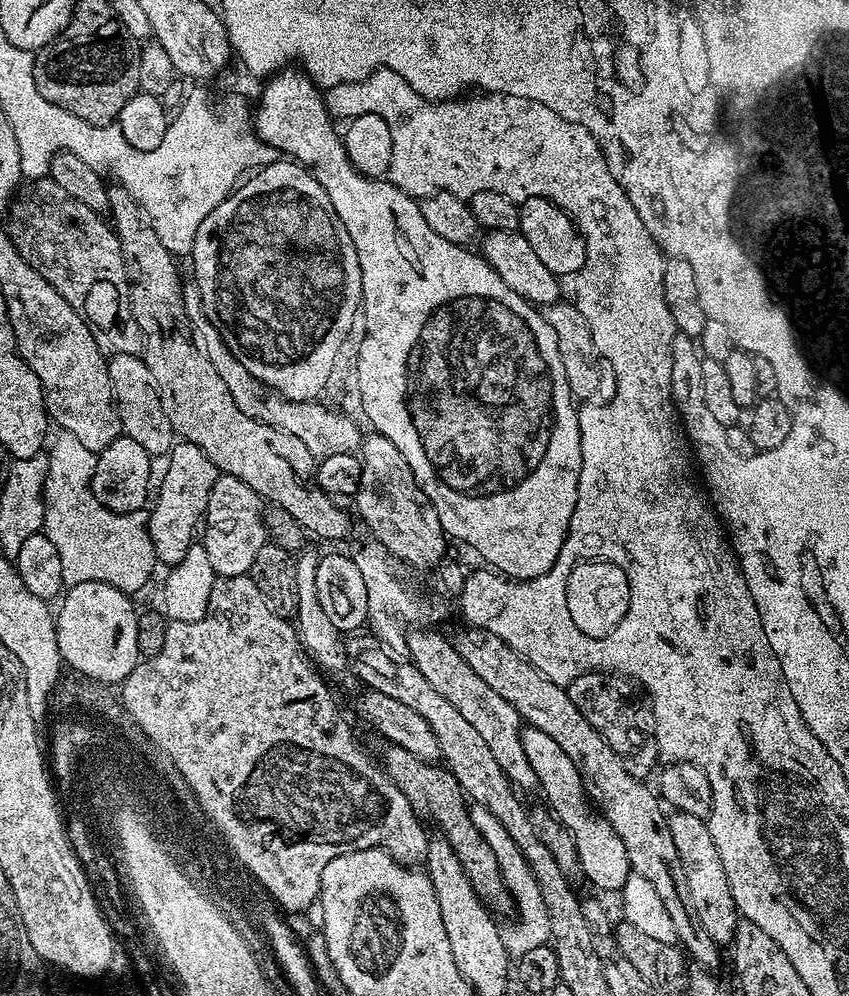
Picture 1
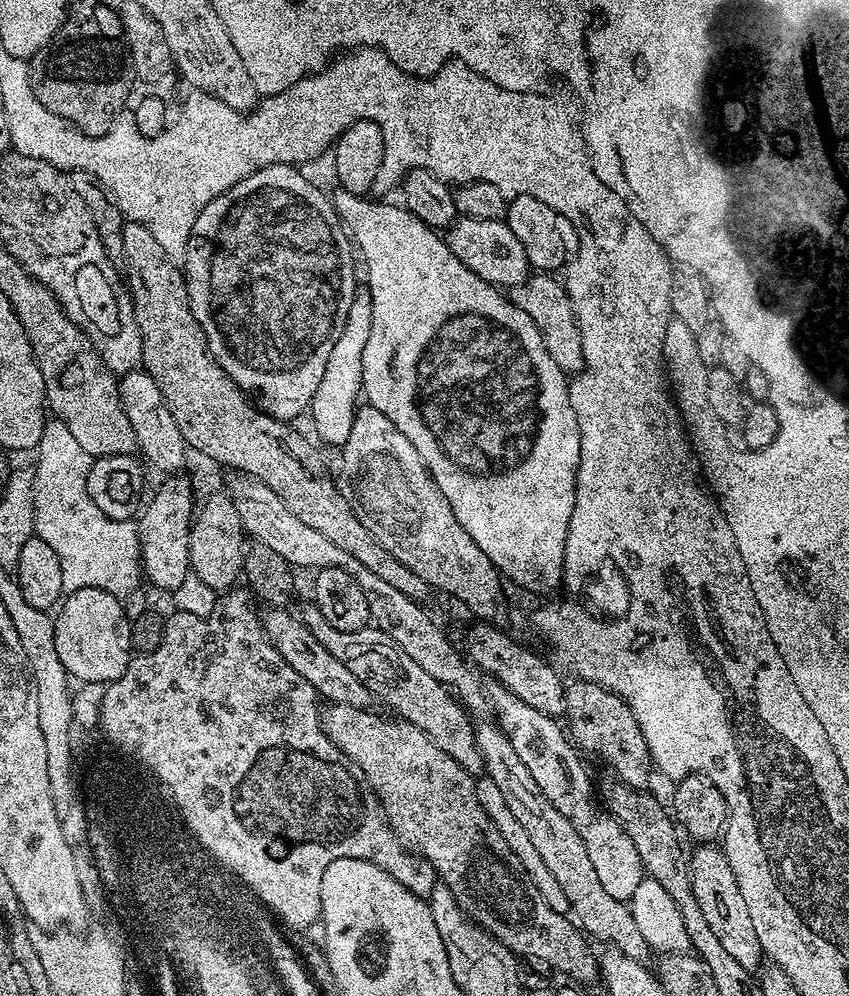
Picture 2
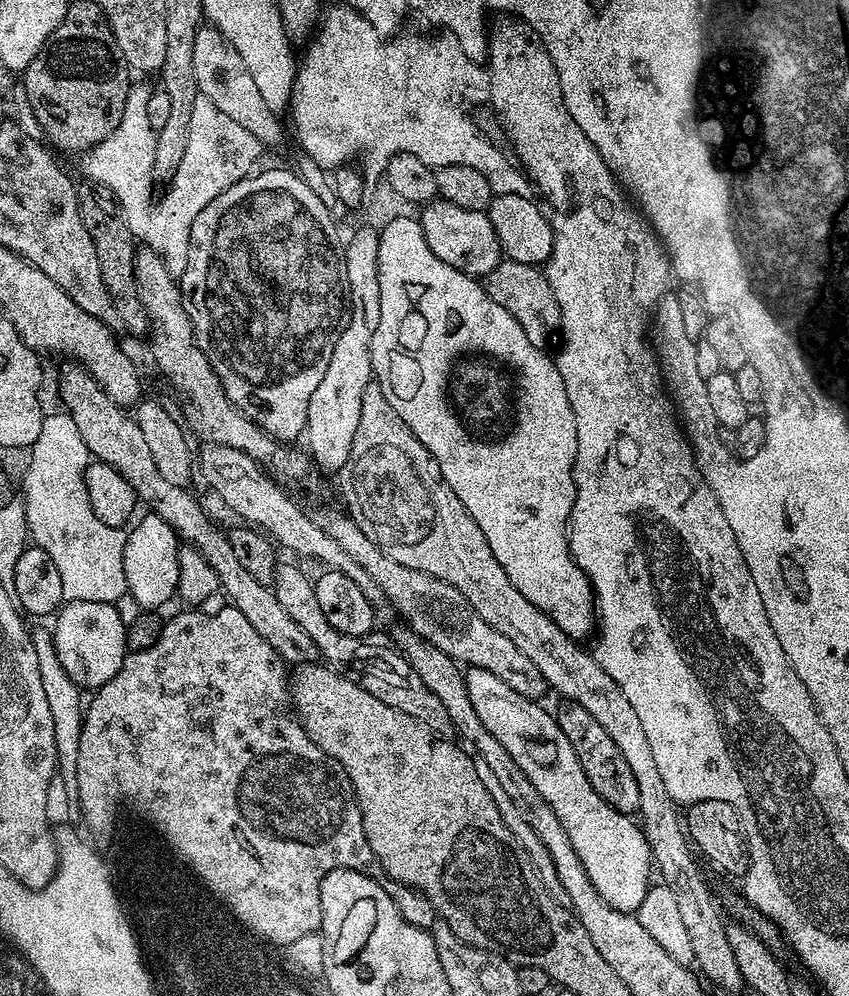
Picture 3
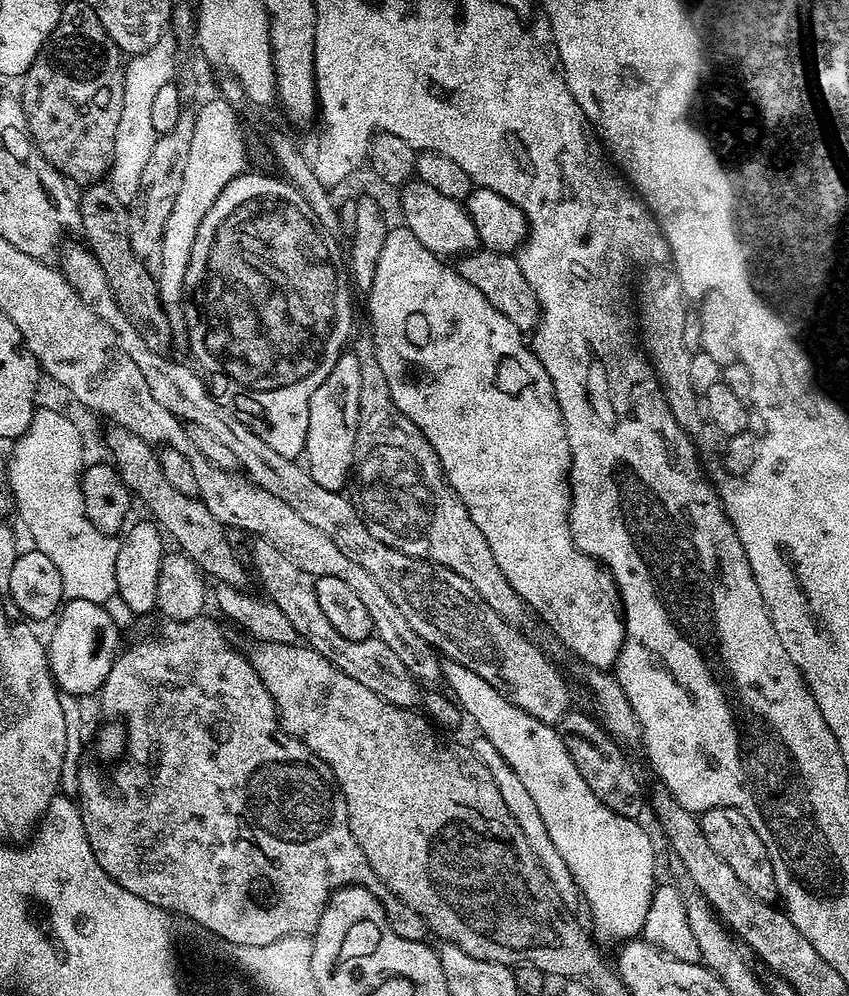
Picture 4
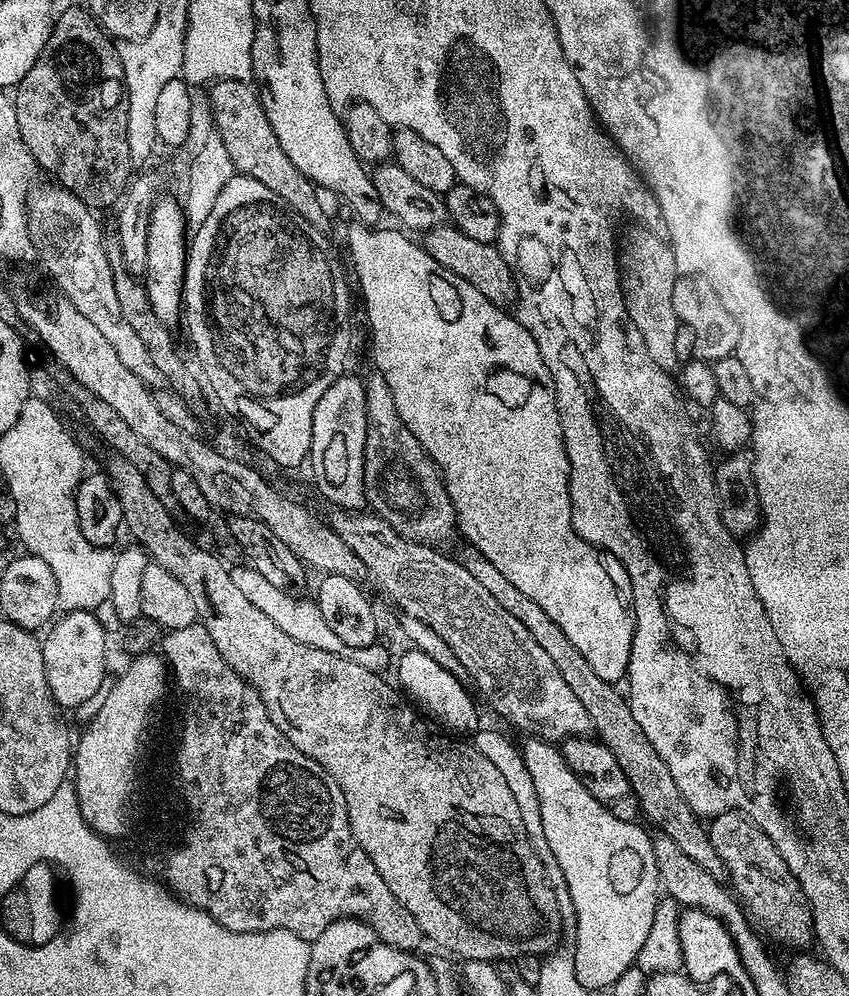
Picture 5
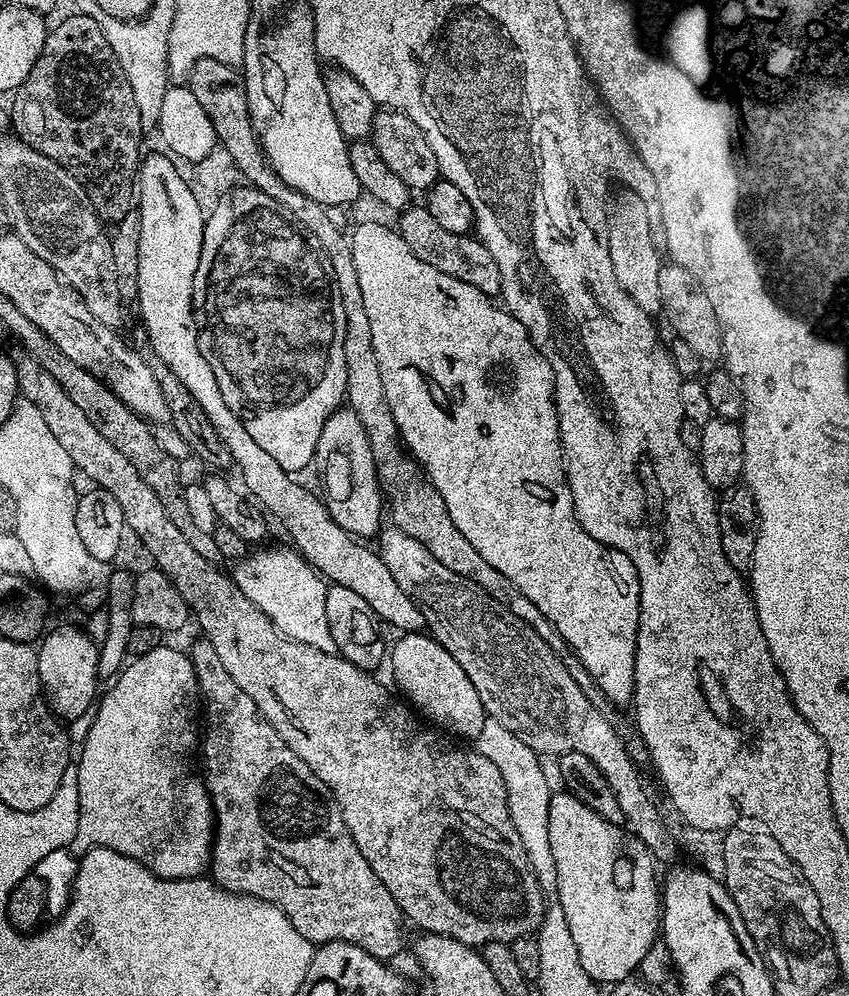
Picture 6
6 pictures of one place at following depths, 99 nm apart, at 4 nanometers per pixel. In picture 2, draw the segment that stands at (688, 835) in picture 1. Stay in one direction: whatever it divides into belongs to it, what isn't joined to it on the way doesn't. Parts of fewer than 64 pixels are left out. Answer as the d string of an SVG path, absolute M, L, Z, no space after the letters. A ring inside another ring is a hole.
M700 842L695 847L696 849L690 852L688 869L692 871L694 898L698 898L698 907L702 909L702 914L706 917L710 930L714 930L714 935L717 936L719 944L743 968L759 969L761 967L760 960L765 959L765 954L758 942L758 934L754 930L752 919L750 919L746 898L742 898L738 878L734 878L734 870L726 858L723 847L712 842Z

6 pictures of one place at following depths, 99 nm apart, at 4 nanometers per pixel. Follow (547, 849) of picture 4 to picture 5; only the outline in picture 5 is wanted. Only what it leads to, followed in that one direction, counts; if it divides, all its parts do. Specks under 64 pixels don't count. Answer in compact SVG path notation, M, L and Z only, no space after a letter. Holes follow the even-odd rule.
M480 730L475 733L474 746L486 758L490 758L490 762L494 762L494 766L498 766L498 771L502 773L502 778L506 778L510 791L514 793L514 798L518 801L518 810L522 810L522 822L524 823L526 834L546 870L546 878L549 886L554 890L554 898L558 898L560 913L564 915L565 921L575 921L574 902L570 900L570 890L566 886L566 878L562 874L562 866L558 866L558 858L554 858L550 845L546 842L546 834L542 834L542 814L538 810L538 794L534 790L534 782L530 778L530 770L526 770L523 751L517 745L515 748L502 733L484 731Z

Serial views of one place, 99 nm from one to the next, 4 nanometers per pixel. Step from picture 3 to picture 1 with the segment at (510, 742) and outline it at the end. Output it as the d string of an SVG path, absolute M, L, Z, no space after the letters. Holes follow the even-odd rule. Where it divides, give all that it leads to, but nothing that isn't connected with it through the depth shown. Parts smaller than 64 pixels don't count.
M525 727L522 731L522 746L526 749L526 758L534 769L539 791L544 791L548 799L547 807L551 809L557 820L567 828L574 838L574 846L578 850L580 869L593 885L593 889L606 891L621 889L632 872L630 862L626 858L626 846L622 846L622 838L614 834L614 826L606 822L606 818L596 811L593 803L584 792L584 783L570 757L549 738L542 730Z

